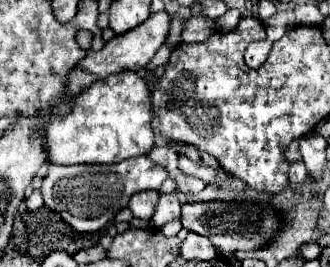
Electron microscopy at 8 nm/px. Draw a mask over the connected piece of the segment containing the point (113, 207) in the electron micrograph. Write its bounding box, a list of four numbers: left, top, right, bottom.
[41,155,167,233]

